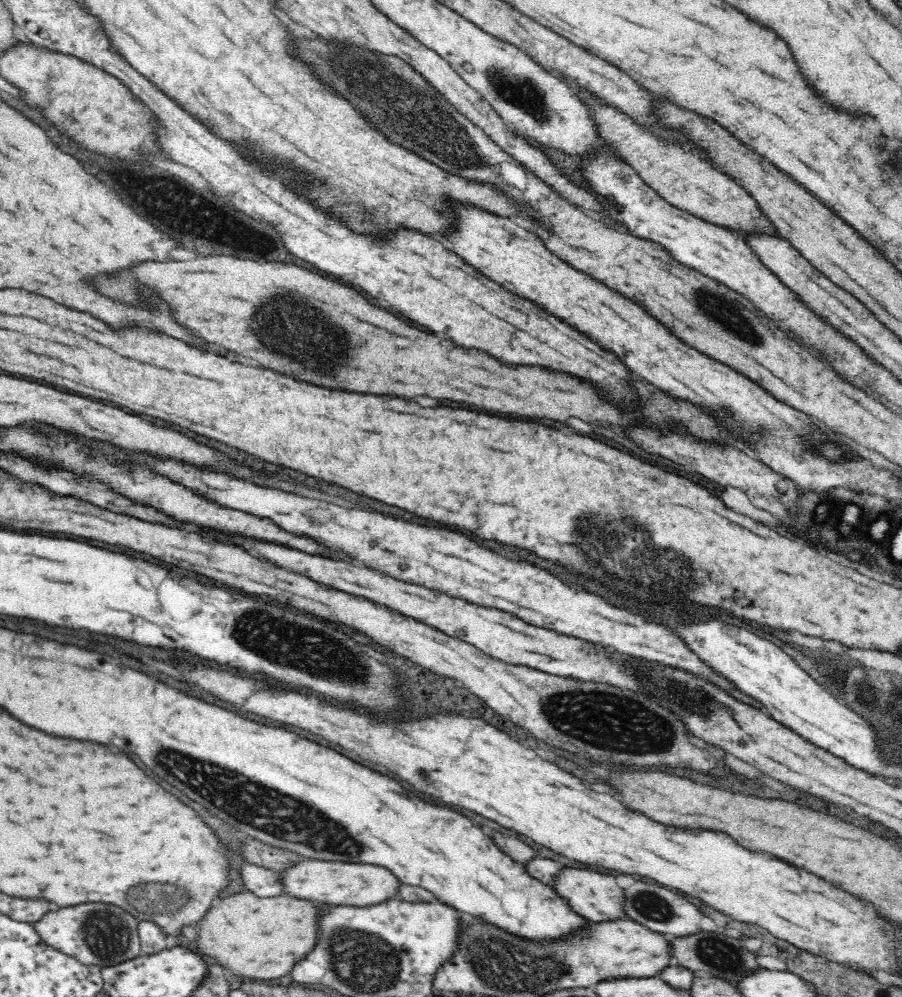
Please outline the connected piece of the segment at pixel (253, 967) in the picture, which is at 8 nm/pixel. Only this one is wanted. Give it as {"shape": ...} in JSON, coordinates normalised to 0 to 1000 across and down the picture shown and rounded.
{"shape":[[[273,893],[242,901],[228,919],[214,928],[216,942],[206,946],[229,964],[255,971],[265,984],[310,981],[348,951],[350,923],[357,907],[344,905],[317,897],[286,901]]]}

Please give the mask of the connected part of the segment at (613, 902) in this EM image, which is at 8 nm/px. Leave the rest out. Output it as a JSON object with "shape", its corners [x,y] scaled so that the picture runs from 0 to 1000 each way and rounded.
{"shape":[[[627,871],[621,873],[613,883],[612,891],[616,893],[619,899],[627,901],[630,908],[639,917],[654,925],[670,925],[670,923],[681,923],[690,921],[690,905],[692,905],[692,895],[683,887],[681,879],[672,879],[665,875],[654,875],[654,873],[641,873],[641,871]]]}

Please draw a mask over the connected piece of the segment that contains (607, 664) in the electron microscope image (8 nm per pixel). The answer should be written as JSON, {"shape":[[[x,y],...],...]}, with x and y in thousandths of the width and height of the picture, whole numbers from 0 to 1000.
{"shape":[[[211,528],[211,530],[213,530],[213,534],[233,538],[237,542],[242,542],[242,544],[253,544],[253,546],[259,546],[259,548],[268,548],[275,554],[282,552],[282,554],[286,554],[286,558],[293,558],[297,564],[304,564],[304,566],[322,570],[322,572],[326,572],[330,576],[337,576],[337,578],[346,580],[348,584],[368,588],[368,590],[386,594],[386,596],[404,598],[404,600],[408,600],[408,602],[412,602],[417,606],[429,608],[430,611],[437,611],[451,619],[460,620],[463,624],[480,628],[482,631],[497,636],[497,638],[517,643],[519,646],[531,650],[537,656],[563,666],[586,668],[589,671],[643,682],[643,684],[661,684],[712,696],[717,694],[717,692],[713,692],[713,688],[704,680],[705,673],[692,669],[687,659],[674,658],[675,655],[683,654],[678,652],[672,654],[670,650],[661,650],[662,647],[645,644],[643,640],[630,640],[630,638],[614,636],[612,632],[588,628],[571,616],[550,610],[539,610],[519,604],[513,600],[499,598],[489,592],[448,584],[435,580],[430,576],[421,576],[417,572],[410,572],[410,570],[397,570],[397,568],[392,568],[388,564],[357,560],[357,558],[348,558],[348,556],[337,556],[333,552],[326,552],[326,550],[319,550],[319,548],[308,548],[308,546],[302,546],[302,544],[288,544],[288,542],[271,540],[271,538],[253,538],[253,536],[239,534],[239,532],[224,532],[220,528]]]}

